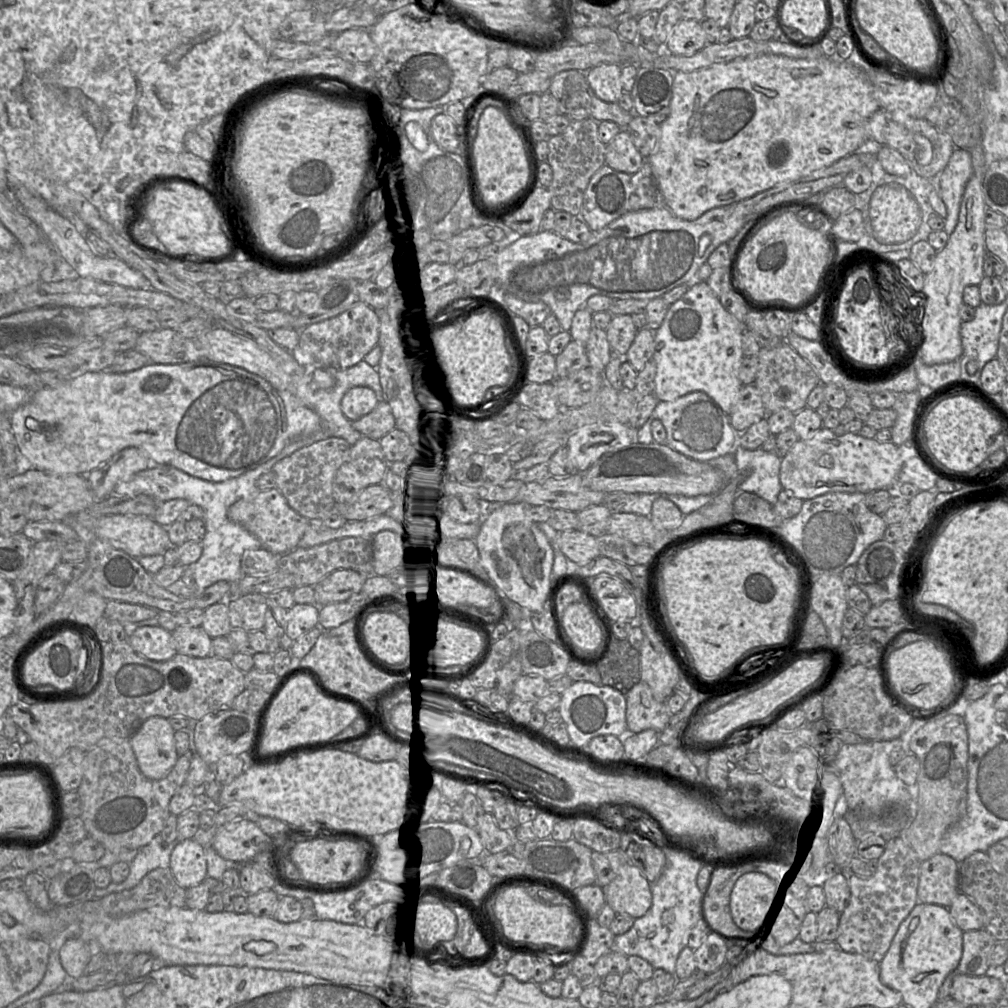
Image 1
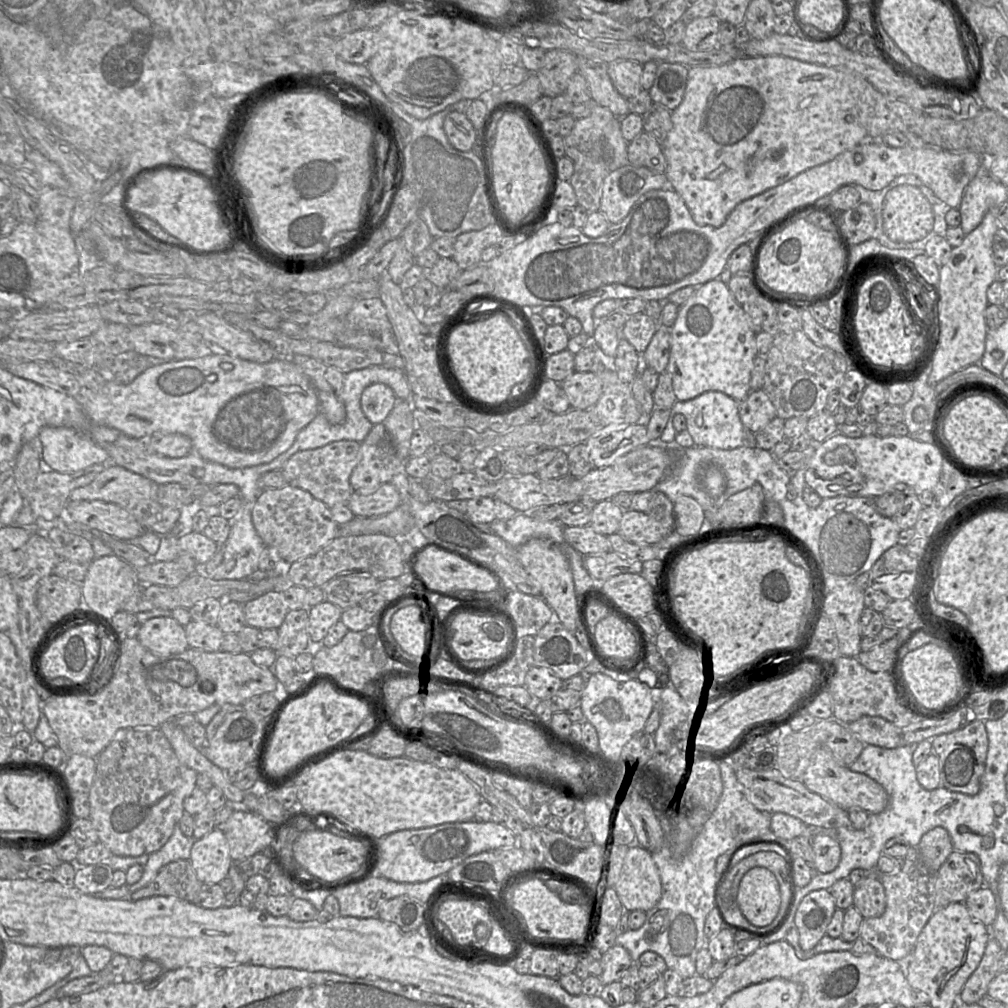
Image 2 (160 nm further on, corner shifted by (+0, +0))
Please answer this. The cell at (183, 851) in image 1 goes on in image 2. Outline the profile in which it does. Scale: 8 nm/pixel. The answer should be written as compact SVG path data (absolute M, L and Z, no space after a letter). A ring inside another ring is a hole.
M213 830L195 839L189 861L197 878L204 884L219 884L228 877L233 860L223 831Z

